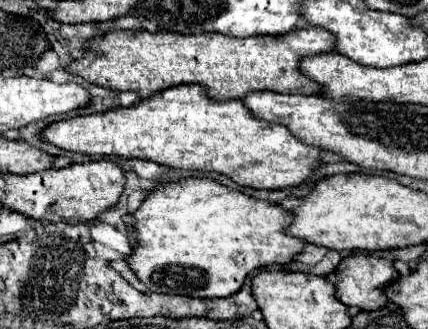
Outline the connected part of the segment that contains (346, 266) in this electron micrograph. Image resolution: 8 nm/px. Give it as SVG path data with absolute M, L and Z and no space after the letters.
M350 254L342 258L342 262L336 268L336 298L342 304L358 306L360 310L384 308L388 300L384 298L384 292L376 292L376 290L382 290L386 284L394 282L396 278L398 278L398 272L390 260L368 256L368 254Z

